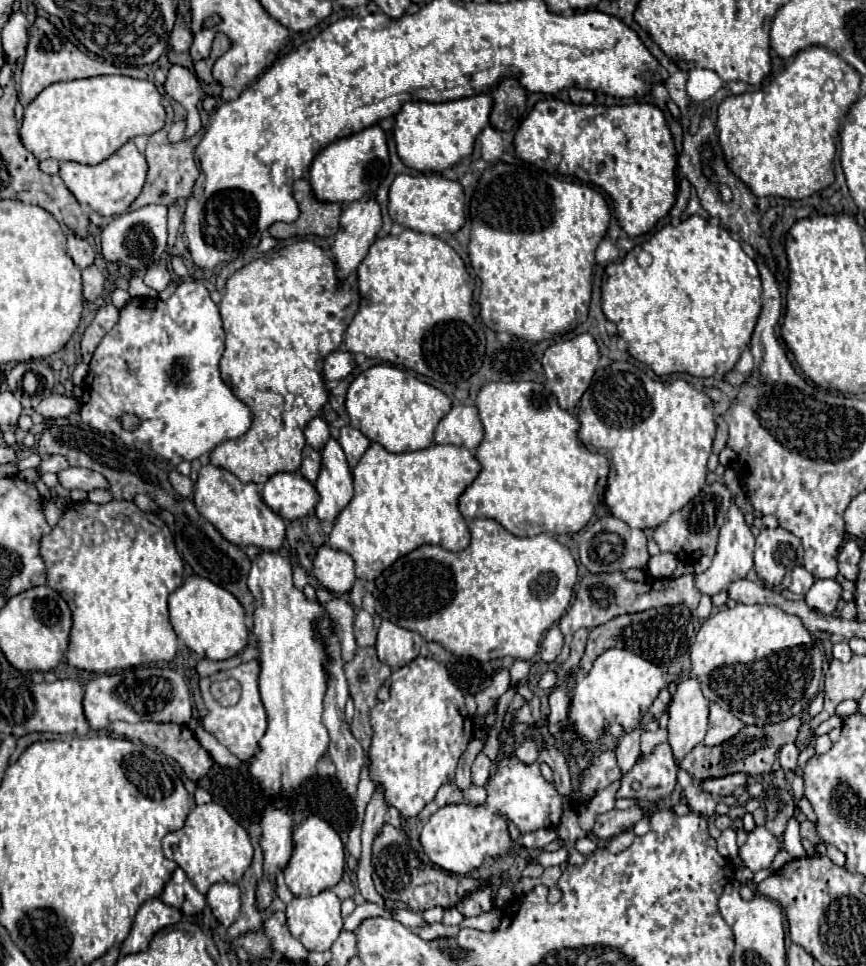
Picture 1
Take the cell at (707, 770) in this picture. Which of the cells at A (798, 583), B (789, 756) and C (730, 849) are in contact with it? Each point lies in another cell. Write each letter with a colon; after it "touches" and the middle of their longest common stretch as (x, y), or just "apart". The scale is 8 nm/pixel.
A: apart
B: touches (782, 747)
C: apart

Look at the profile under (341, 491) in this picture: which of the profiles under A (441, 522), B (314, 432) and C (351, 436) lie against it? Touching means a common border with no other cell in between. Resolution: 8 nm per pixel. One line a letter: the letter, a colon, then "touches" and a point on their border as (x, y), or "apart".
A: touches (350, 498)
B: touches (326, 442)
C: touches (343, 452)

